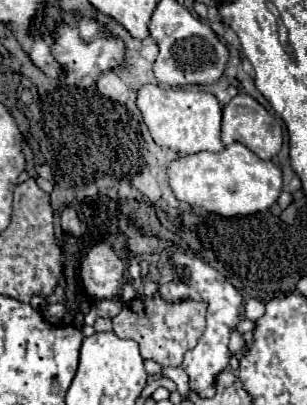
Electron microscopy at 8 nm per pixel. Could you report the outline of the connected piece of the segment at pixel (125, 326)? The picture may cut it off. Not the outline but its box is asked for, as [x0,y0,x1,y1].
[113,291,205,367]

